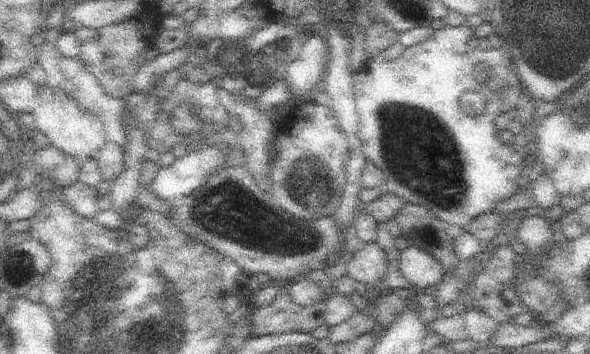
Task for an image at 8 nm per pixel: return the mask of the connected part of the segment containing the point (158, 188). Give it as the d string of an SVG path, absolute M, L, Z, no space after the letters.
M202 147L198 151L190 151L182 159L174 161L168 169L158 169L156 179L152 181L150 189L170 201L176 203L178 199L196 193L204 187L204 183L226 167L226 153L220 153L218 147Z

